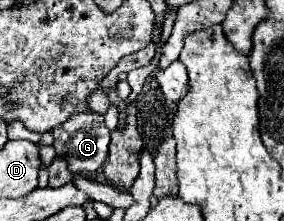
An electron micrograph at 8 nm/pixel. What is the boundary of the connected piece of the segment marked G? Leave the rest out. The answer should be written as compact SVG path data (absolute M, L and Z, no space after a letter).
M82 112L78 116L70 116L64 124L52 128L56 156L68 162L72 172L96 172L108 160L108 144L110 144L110 130L104 124L104 116L96 112Z

